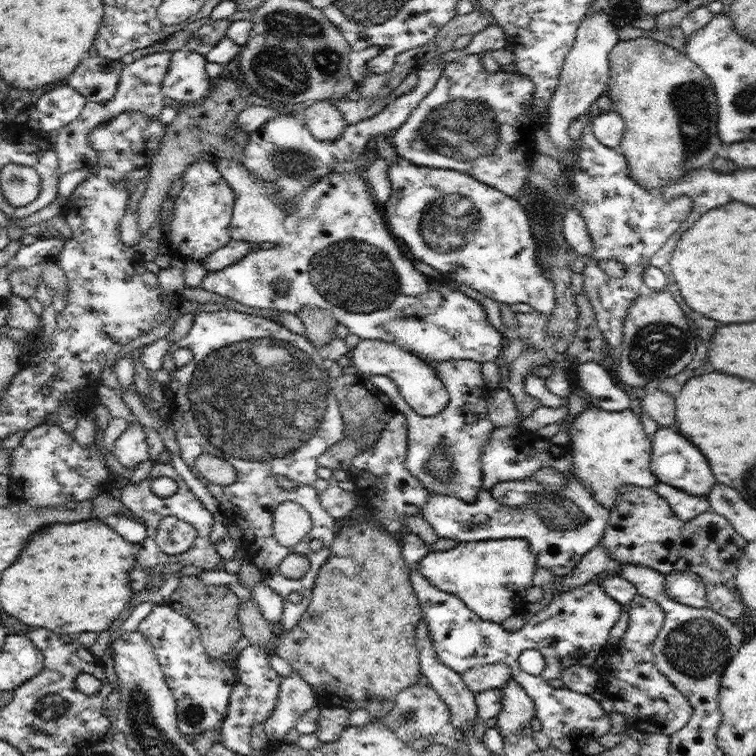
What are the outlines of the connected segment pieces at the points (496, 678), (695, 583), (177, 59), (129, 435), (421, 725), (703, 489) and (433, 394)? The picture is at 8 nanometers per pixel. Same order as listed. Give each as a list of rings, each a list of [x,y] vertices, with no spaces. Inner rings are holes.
[[[496,662],[489,665],[472,667],[468,672],[462,674],[466,688],[476,695],[484,690],[492,690],[504,686],[510,677],[509,666],[504,662]]]
[[[688,570],[666,574],[666,592],[674,600],[694,608],[708,607],[708,597],[702,579]]]
[[[187,48],[172,52],[162,84],[165,97],[182,104],[193,104],[206,98],[213,84],[206,72],[206,61],[205,56]]]
[[[128,422],[123,434],[116,440],[113,455],[126,470],[134,470],[140,462],[150,459],[144,426],[138,422]]]
[[[422,683],[410,686],[401,690],[396,697],[396,705],[379,719],[372,716],[372,713],[368,709],[354,709],[350,711],[348,715],[348,727],[349,726],[364,726],[364,724],[372,724],[372,722],[380,722],[384,724],[388,730],[396,732],[398,738],[408,745],[410,740],[418,740],[418,738],[424,738],[424,736],[434,736],[442,730],[444,724],[448,724],[451,714],[448,710],[447,704],[444,703],[442,697],[438,695],[434,687],[430,685],[426,686]]]
[[[659,426],[658,431],[653,435],[650,468],[659,481],[680,488],[692,495],[708,496],[712,484],[716,484],[712,470],[708,466],[708,460],[702,456],[702,452],[688,438],[684,438],[674,428]],[[686,464],[688,464],[688,468],[684,468]]]
[[[361,339],[356,347],[350,350],[349,356],[354,367],[358,369],[360,377],[383,375],[390,378],[397,385],[404,400],[418,414],[434,416],[446,408],[449,397],[448,391],[436,374],[436,370],[412,352],[382,340]]]

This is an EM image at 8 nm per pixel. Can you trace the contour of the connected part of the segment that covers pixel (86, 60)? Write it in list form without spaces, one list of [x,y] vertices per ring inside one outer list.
[[[100,55],[84,56],[68,76],[68,85],[92,103],[109,102],[118,88],[124,64]]]

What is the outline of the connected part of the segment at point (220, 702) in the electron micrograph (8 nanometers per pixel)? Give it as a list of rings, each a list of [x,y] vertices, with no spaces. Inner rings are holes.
[[[170,604],[154,605],[150,614],[140,622],[138,631],[150,639],[164,680],[173,692],[178,730],[182,734],[198,735],[220,726],[236,684],[233,665],[211,658],[201,643],[202,637],[195,621],[179,613]]]

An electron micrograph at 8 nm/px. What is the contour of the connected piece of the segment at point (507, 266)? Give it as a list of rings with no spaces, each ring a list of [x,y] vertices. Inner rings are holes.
[[[400,155],[396,156],[396,161],[388,164],[388,178],[392,192],[382,213],[392,235],[404,244],[404,248],[408,248],[413,260],[428,264],[448,280],[470,286],[498,303],[511,306],[527,303],[536,312],[551,316],[556,298],[554,284],[536,262],[536,241],[531,222],[519,198],[506,196],[504,192],[464,172],[421,167]]]

